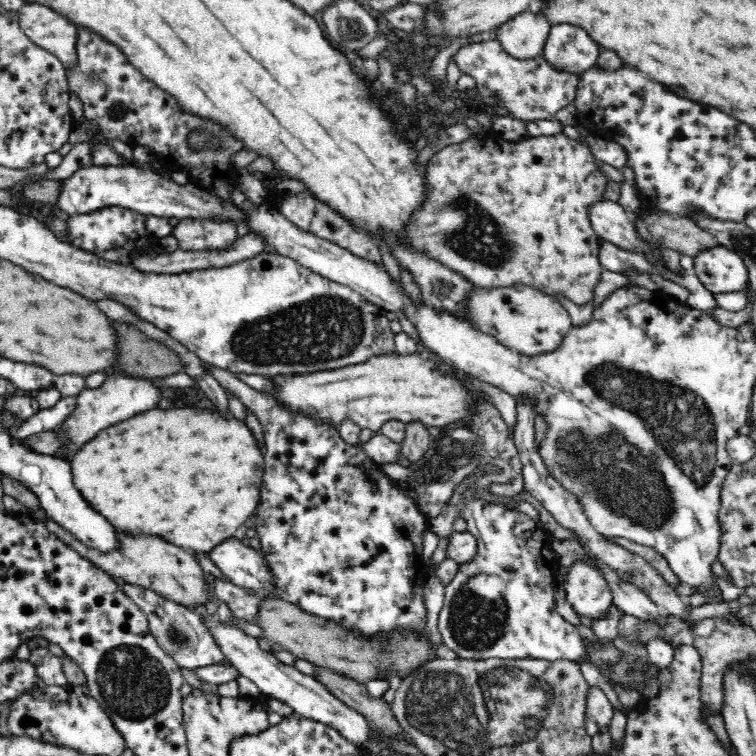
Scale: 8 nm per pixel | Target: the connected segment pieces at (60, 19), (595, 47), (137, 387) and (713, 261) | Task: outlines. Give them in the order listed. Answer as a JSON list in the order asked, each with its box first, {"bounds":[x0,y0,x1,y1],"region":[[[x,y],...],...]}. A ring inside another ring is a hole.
[{"bounds":[18,2,78,67],"region":[[[29,2],[18,14],[20,26],[32,42],[55,54],[65,67],[76,60],[74,46],[78,28],[66,15],[48,6]]]},{"bounds":[544,22,604,74],"region":[[[560,22],[552,25],[544,57],[558,70],[581,74],[589,68],[598,66],[597,62],[602,50],[604,48],[598,42],[594,42],[594,38],[590,36],[590,32],[586,28],[582,28],[582,26],[578,26],[572,22]]]},{"bounds":[62,374,168,453],"region":[[[110,374],[98,388],[82,391],[77,396],[76,409],[62,424],[69,428],[71,452],[75,453],[84,442],[98,436],[98,432],[102,432],[122,420],[128,420],[134,414],[158,408],[166,390],[168,388],[156,386],[156,382],[150,378],[132,378],[132,376],[124,376],[124,374]]]},{"bounds":[695,246,749,292],"region":[[[724,246],[701,252],[695,259],[695,271],[710,292],[746,292],[749,270],[741,255]]]}]

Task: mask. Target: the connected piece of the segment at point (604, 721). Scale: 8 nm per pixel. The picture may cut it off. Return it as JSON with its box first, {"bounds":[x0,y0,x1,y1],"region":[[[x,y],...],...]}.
{"bounds":[587,686,615,736],"region":[[[591,686],[589,701],[587,702],[587,731],[592,736],[600,732],[609,733],[609,726],[615,717],[615,709],[606,697],[606,694],[598,687]]]}

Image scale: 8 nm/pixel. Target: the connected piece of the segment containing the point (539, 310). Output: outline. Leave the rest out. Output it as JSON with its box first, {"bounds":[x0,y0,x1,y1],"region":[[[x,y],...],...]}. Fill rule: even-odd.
{"bounds":[458,282,574,357],"region":[[[520,282],[512,286],[486,288],[470,283],[470,288],[466,288],[466,294],[458,303],[474,327],[491,334],[503,346],[528,357],[554,352],[574,327],[568,310],[560,301],[534,284]]]}

